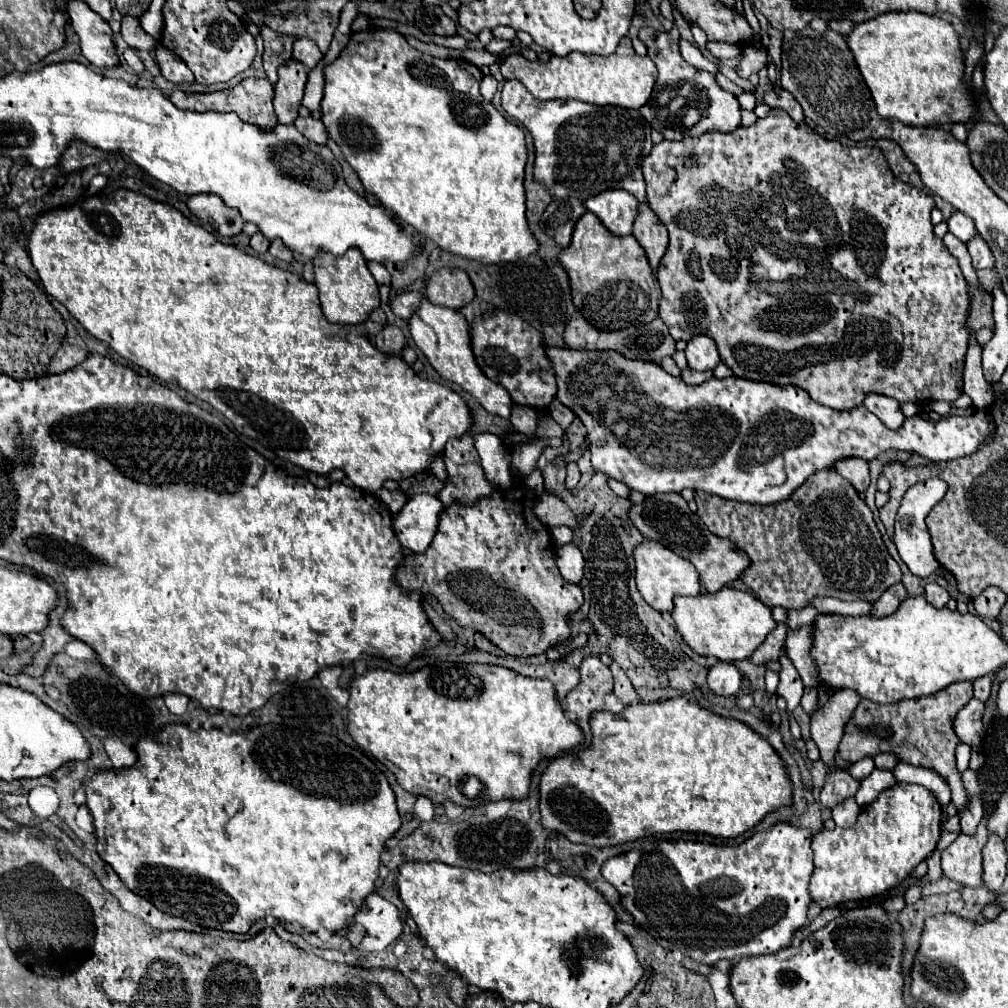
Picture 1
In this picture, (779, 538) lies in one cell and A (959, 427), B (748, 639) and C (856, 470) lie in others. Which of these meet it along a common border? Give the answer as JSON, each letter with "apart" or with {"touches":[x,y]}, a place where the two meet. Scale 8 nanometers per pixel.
{"A":{"touches":[786,498]},"B":{"touches":[760,601]},"C":{"touches":[847,480]}}

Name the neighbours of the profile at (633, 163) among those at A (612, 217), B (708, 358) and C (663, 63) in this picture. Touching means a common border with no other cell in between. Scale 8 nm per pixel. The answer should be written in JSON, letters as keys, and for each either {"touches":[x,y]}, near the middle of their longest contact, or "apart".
{"A":{"touches":[615,188]},"B":"apart","C":{"touches":[645,119]}}

